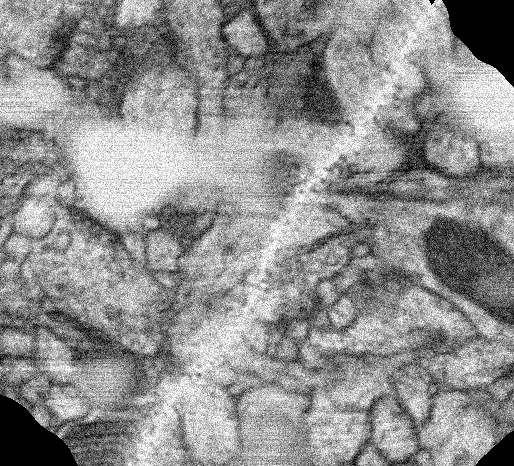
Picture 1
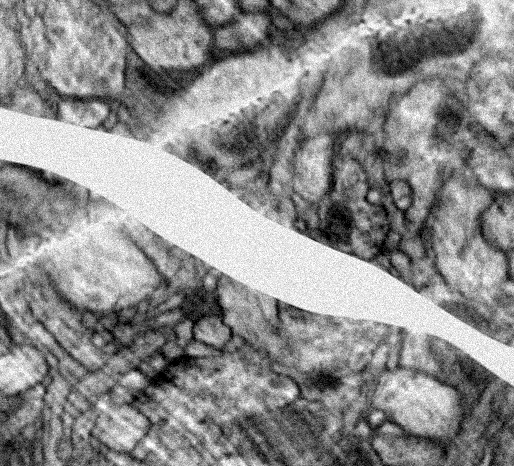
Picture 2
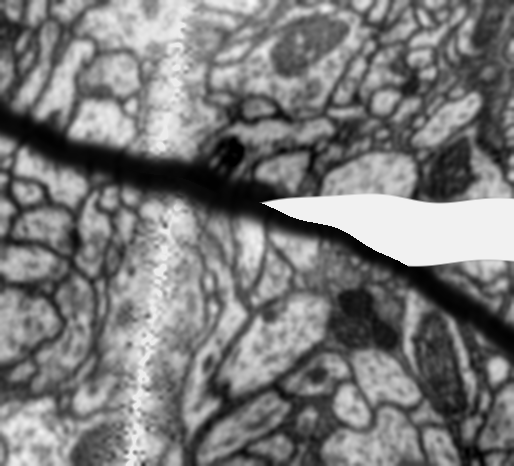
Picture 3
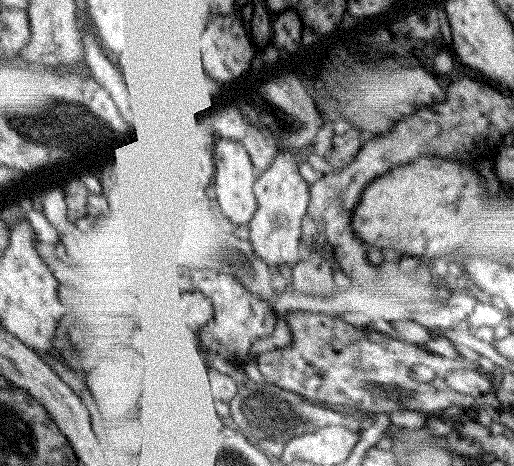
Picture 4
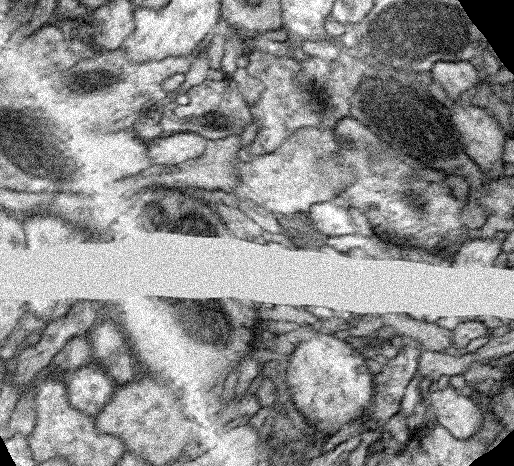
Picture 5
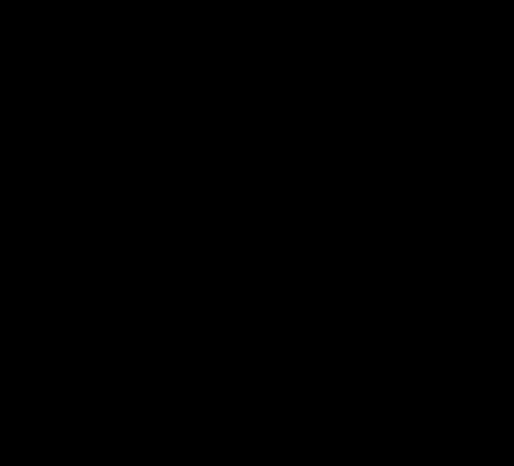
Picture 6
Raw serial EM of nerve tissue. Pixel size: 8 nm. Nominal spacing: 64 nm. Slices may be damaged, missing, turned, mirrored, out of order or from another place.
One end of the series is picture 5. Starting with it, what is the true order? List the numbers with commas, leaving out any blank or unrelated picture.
5, 2, 1, 4, 3

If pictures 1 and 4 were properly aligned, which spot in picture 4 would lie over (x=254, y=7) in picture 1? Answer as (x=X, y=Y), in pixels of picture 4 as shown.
(x=421, y=59)

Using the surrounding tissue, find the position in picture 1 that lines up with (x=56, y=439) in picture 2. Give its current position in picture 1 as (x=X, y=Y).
(x=10, y=155)

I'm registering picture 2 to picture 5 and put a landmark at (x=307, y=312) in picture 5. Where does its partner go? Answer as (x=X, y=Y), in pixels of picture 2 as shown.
(x=179, y=290)

